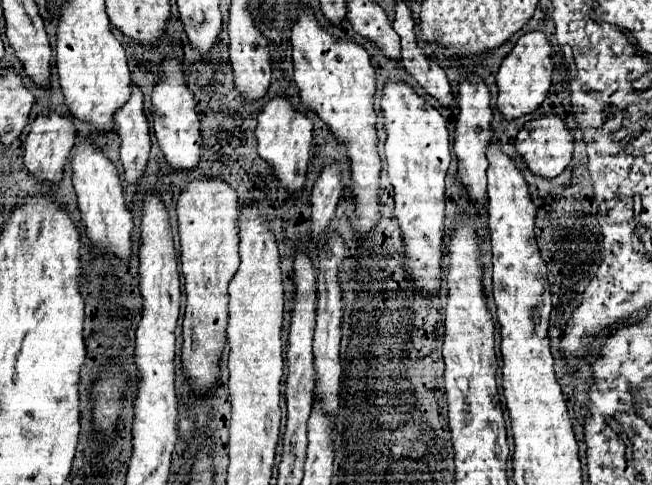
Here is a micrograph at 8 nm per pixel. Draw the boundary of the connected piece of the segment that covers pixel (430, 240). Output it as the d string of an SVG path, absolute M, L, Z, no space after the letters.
M387 81L383 85L381 95L381 113L385 119L385 157L387 157L387 171L391 185L395 189L395 217L399 219L399 227L405 241L405 269L415 281L415 289L433 295L439 289L439 277L441 277L441 243L445 239L445 173L451 161L449 151L449 131L445 117L431 105L425 103L425 99L403 81Z

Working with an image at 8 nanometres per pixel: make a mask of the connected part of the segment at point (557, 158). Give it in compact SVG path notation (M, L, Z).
M557 113L539 115L537 119L527 121L515 139L517 153L527 161L527 167L535 175L541 175L547 179L557 177L569 165L571 155L573 155L573 145L575 145L573 133Z

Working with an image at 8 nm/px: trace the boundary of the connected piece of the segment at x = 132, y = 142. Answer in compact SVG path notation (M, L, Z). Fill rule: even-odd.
M131 83L131 97L119 111L115 111L113 119L115 119L117 135L121 137L121 163L123 163L123 169L125 169L125 179L129 183L125 187L125 195L127 195L127 205L131 207L133 193L135 193L135 183L137 183L137 179L141 177L141 173L145 169L145 163L147 163L147 157L149 157L149 147L151 147L149 123L147 123L147 117L143 113L143 93L137 85Z

